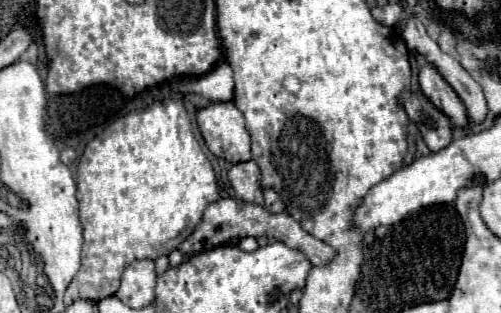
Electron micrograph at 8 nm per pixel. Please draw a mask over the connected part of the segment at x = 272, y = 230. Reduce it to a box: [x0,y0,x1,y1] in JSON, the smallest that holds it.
[179,199,335,265]

